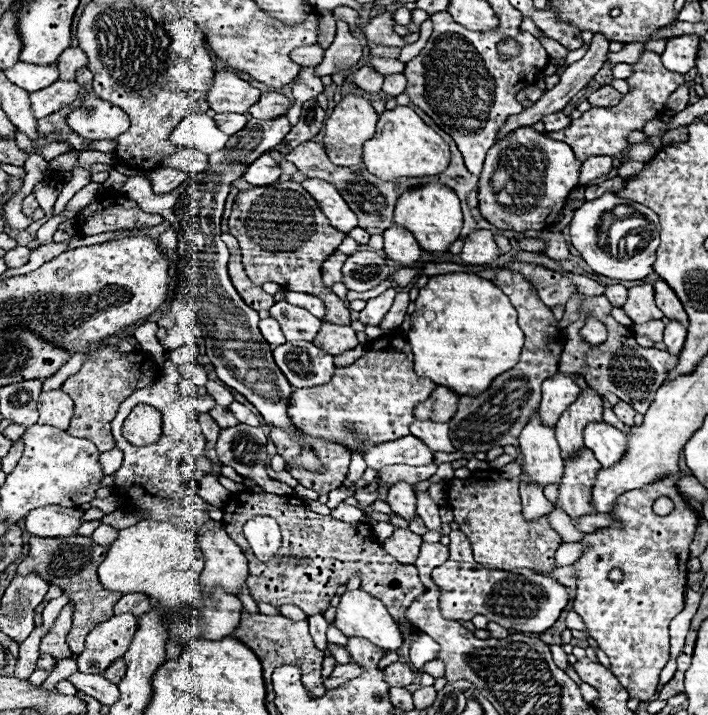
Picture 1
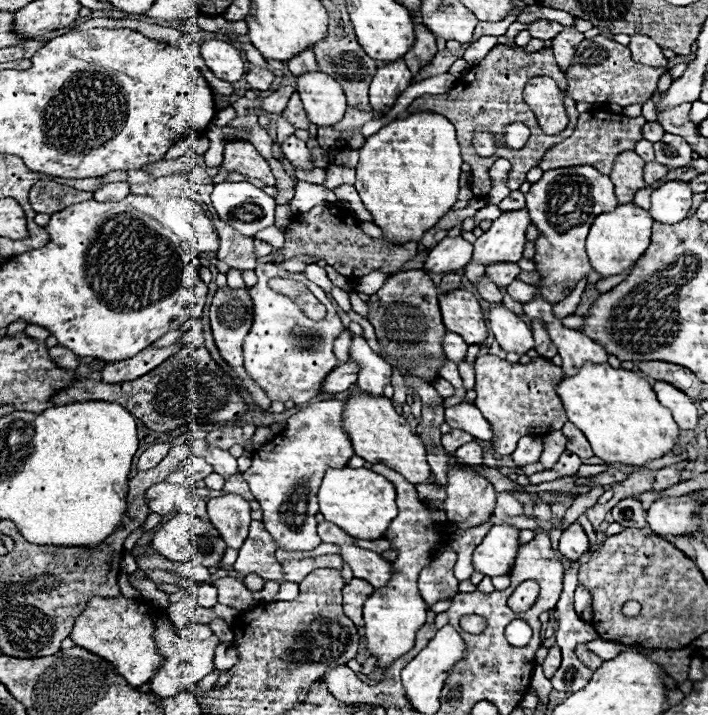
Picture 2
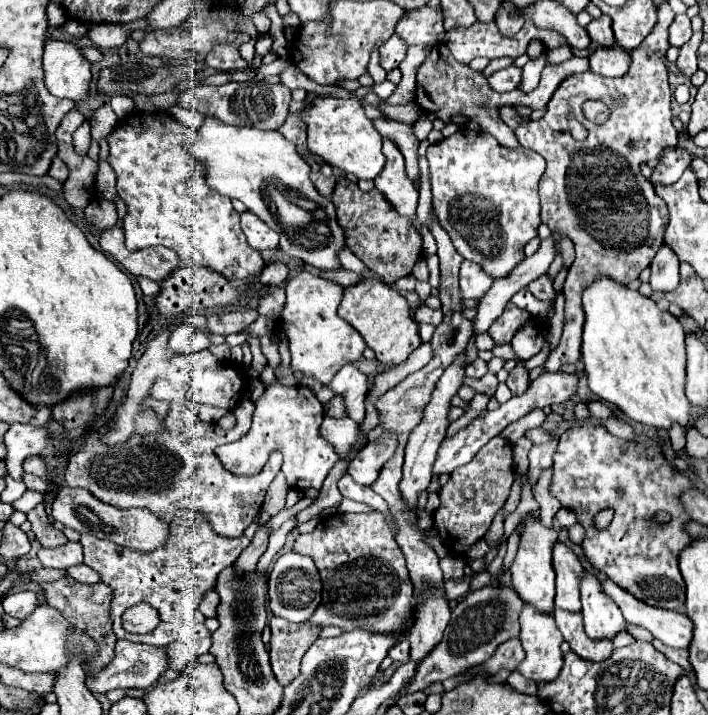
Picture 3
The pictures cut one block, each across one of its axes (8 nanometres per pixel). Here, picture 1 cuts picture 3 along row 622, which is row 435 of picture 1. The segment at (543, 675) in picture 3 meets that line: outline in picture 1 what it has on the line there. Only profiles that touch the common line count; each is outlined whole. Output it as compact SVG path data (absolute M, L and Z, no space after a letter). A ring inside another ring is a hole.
M534 412L526 424L526 428L520 434L520 450L524 454L524 472L542 488L548 484L554 484L562 472L564 472L564 460L560 458L560 448L554 436L554 426L546 426L540 420L540 414Z

